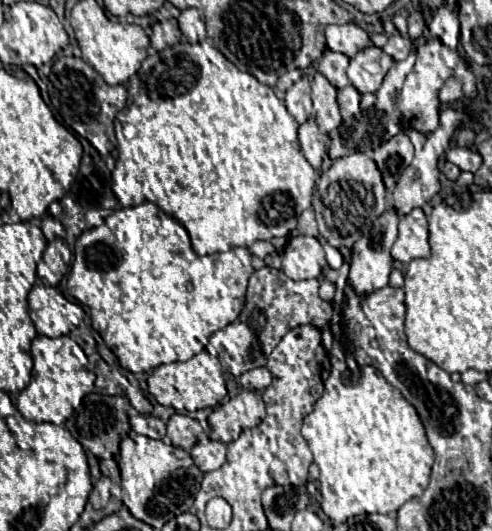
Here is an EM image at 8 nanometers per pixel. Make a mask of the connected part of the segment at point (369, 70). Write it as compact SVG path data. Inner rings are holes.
M368 46L350 58L348 78L358 92L376 92L392 64L394 60L382 48Z

